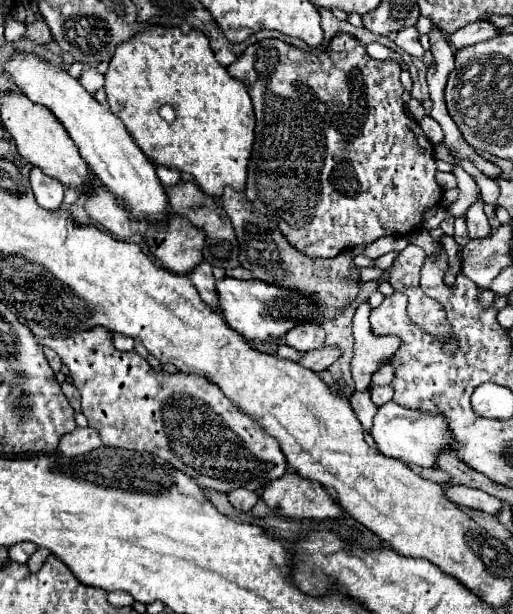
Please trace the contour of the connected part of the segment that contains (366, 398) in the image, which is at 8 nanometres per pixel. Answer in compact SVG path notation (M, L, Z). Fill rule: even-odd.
M356 391L350 397L351 406L365 431L370 431L373 418L377 413L377 406L372 402L368 391Z

